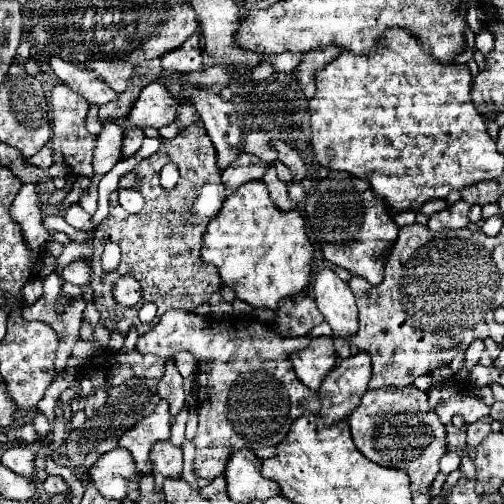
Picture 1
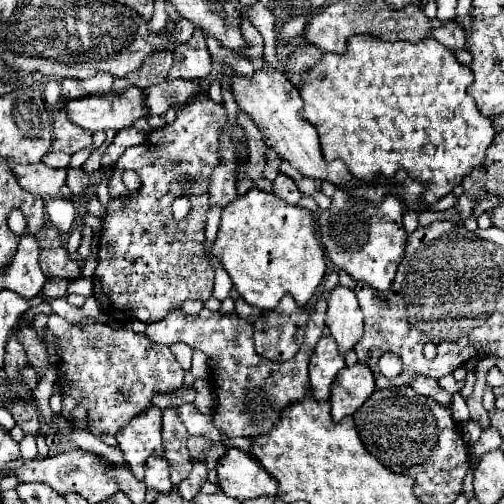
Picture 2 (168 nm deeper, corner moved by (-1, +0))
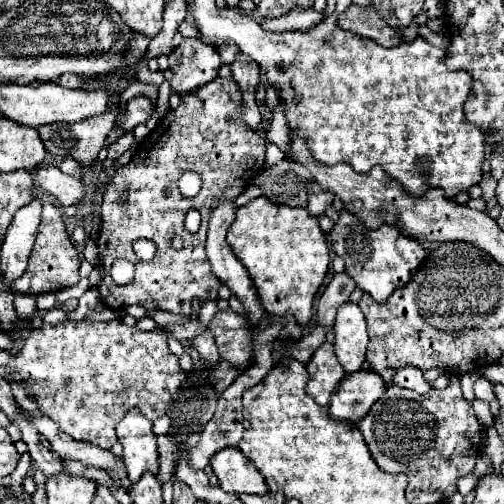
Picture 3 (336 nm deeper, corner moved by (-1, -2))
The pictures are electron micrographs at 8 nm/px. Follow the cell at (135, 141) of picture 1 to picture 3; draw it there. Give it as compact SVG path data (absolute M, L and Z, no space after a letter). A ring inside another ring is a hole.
M124 133L116 143L112 143L110 147L108 147L108 159L118 159L120 155L124 155L132 145L136 143L136 137L132 135L132 133Z

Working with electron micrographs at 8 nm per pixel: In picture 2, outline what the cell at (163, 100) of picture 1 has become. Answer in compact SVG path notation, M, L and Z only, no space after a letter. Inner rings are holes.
M126 87L122 91L104 91L104 93L90 93L86 97L78 99L64 99L62 97L62 107L68 115L68 119L86 129L86 131L100 131L100 129L114 129L120 131L124 127L130 127L136 119L144 117L144 101L140 101L142 91L136 87Z

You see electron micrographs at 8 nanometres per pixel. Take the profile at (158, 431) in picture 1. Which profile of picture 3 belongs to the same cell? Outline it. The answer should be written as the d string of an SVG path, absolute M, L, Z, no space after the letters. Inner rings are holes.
M132 409L116 425L116 433L124 447L122 457L132 483L136 483L146 471L158 471L158 445L156 435L152 433L152 421L140 415L140 411Z

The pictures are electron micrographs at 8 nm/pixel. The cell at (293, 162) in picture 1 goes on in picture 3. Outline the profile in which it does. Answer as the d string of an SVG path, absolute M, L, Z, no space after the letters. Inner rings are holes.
M308 181L308 211L310 215L322 215L326 211L326 207L334 201L334 195L324 191L322 187L316 187L316 183Z

